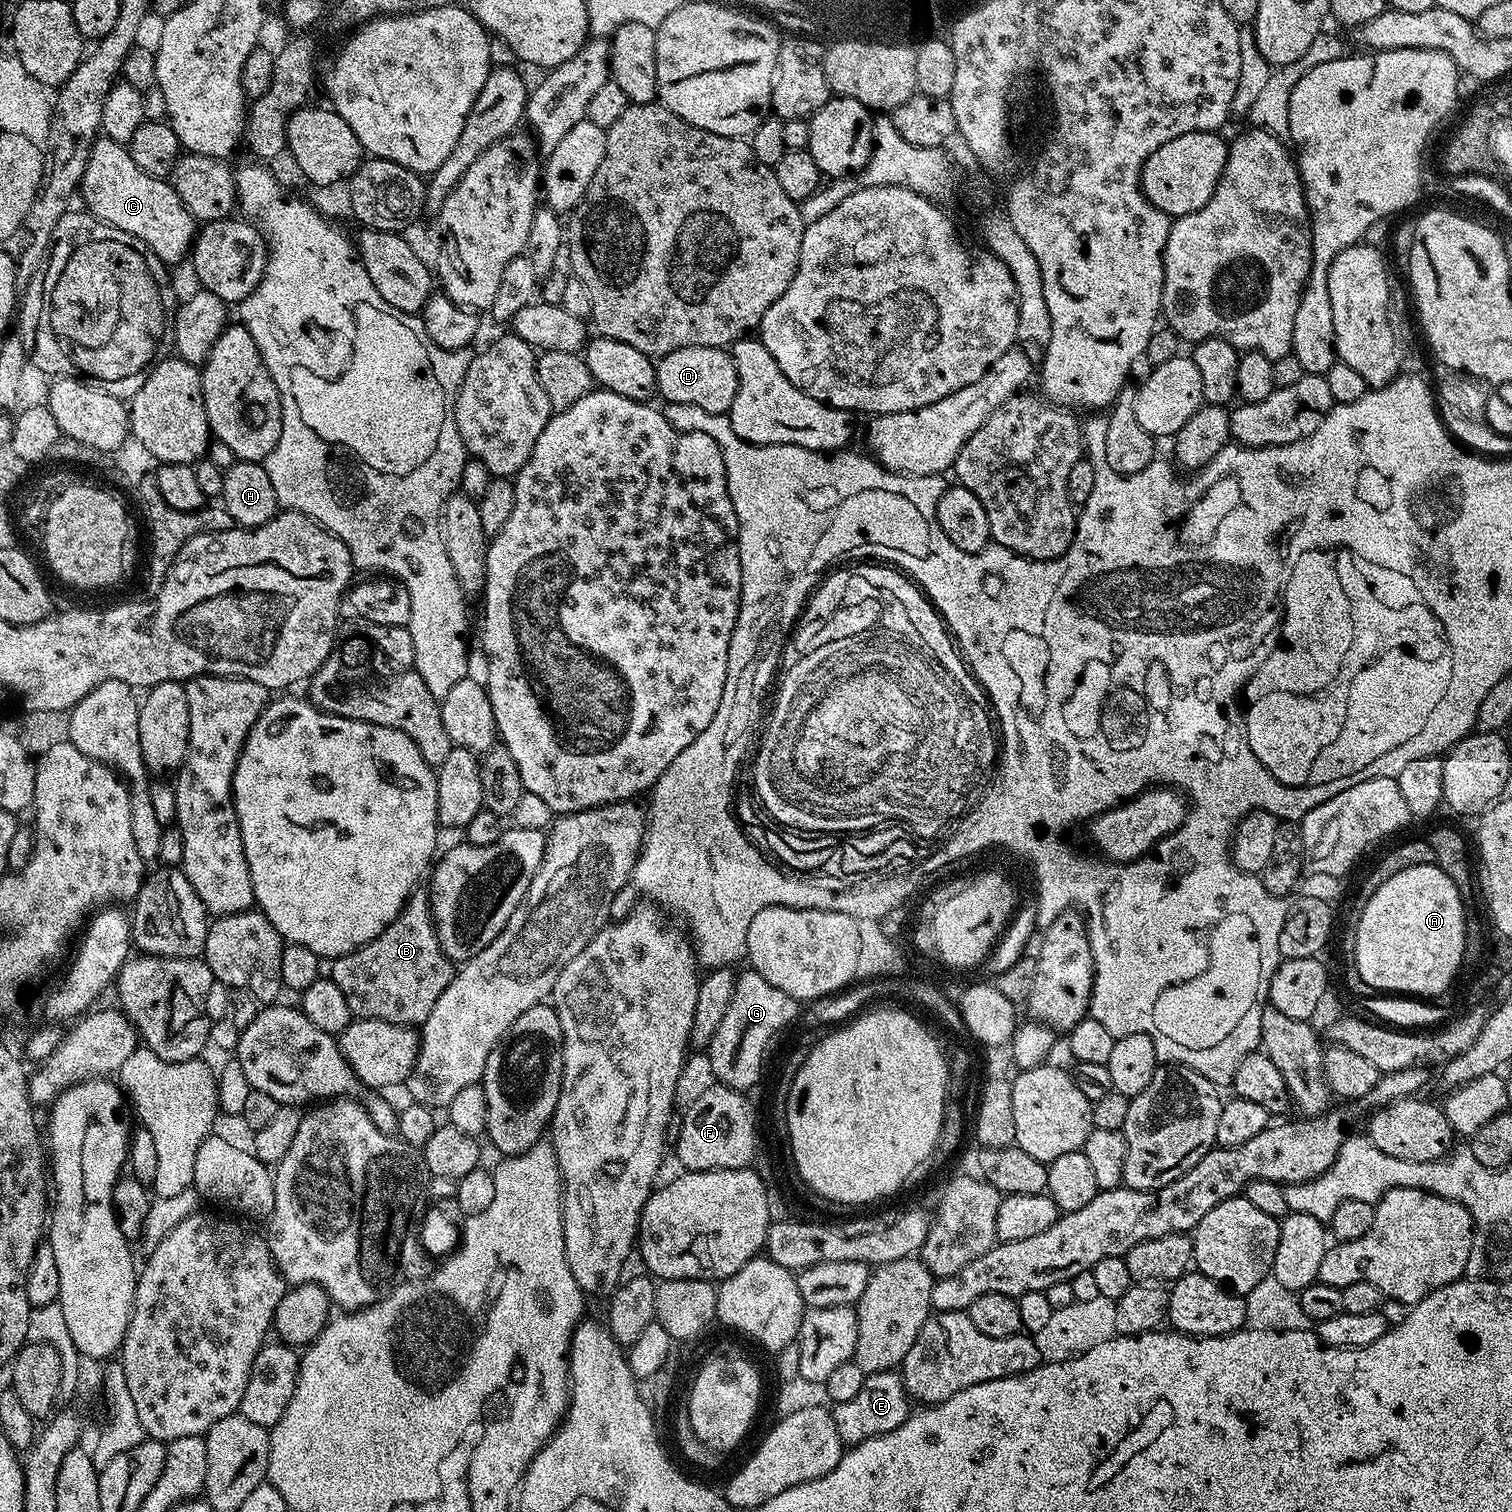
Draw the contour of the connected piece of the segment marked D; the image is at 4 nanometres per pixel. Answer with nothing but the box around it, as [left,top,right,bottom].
[655,346,738,416]

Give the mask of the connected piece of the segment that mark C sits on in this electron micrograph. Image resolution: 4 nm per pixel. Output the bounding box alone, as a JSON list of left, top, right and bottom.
[82,138,198,266]

